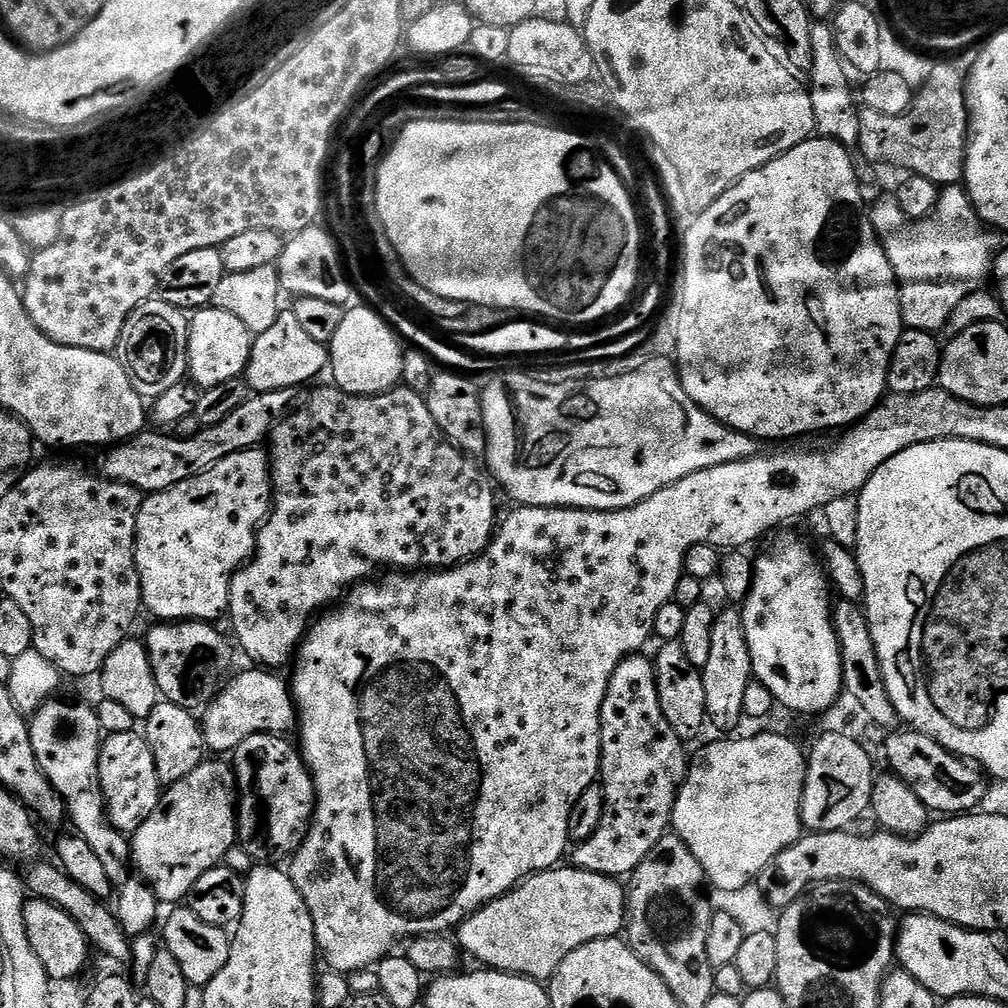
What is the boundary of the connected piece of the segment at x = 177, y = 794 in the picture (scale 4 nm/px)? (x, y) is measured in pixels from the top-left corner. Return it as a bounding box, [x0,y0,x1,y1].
[131,758,237,906]

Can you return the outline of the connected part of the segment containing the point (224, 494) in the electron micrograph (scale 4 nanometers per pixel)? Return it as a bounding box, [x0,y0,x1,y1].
[136,446,272,622]

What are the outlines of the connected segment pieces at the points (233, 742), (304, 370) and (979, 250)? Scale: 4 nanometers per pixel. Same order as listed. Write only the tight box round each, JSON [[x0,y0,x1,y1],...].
[[202,670,298,754],[243,310,330,393],[870,184,1004,340]]

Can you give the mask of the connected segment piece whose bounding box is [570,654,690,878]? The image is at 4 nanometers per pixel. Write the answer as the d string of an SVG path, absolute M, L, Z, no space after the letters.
M644 654L627 656L616 667L614 674L610 678L608 689L606 690L606 698L602 702L602 714L600 715L600 774L598 783L604 787L602 822L598 822L598 826L594 830L594 834L590 834L590 838L579 841L571 849L570 860L572 856L571 863L575 867L584 868L587 872L597 872L603 876L627 878L632 875L633 870L638 866L638 862L642 862L642 858L646 858L646 854L650 854L650 850L654 850L654 846L658 846L658 842L662 842L662 838L669 835L672 811L676 805L676 795L680 793L680 786L683 784L685 776L688 775L690 760L687 755L684 757L684 748L686 748L685 741L681 740L678 734L674 734L674 730L670 730L670 722L666 722L666 714L662 714L662 702L658 702L655 663L649 657L647 660Z

